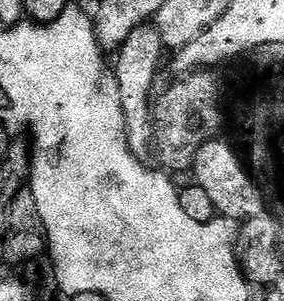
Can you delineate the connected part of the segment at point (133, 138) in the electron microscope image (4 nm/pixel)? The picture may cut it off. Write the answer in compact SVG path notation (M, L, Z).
M152 24L139 25L129 35L122 47L117 51L117 63L113 79L118 94L121 95L122 113L125 115L127 146L135 157L143 159L150 154L154 144L154 120L151 89L155 81L155 75L159 67L161 53L165 46L160 37L159 30Z

